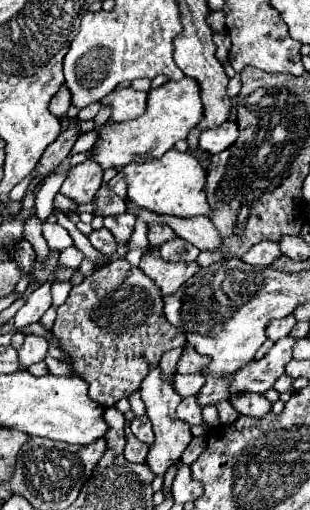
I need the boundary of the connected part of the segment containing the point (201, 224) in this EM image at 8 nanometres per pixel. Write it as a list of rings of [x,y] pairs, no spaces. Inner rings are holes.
[[[128,204],[128,212],[136,214],[138,218],[142,218],[144,222],[156,220],[156,222],[164,222],[170,224],[170,228],[184,240],[188,240],[190,244],[194,244],[200,250],[208,250],[208,252],[216,252],[216,248],[222,248],[222,238],[218,234],[218,230],[214,228],[214,224],[204,218],[204,216],[196,216],[196,218],[174,218],[174,216],[160,216],[154,212],[148,212],[144,208],[138,208],[136,204]]]

